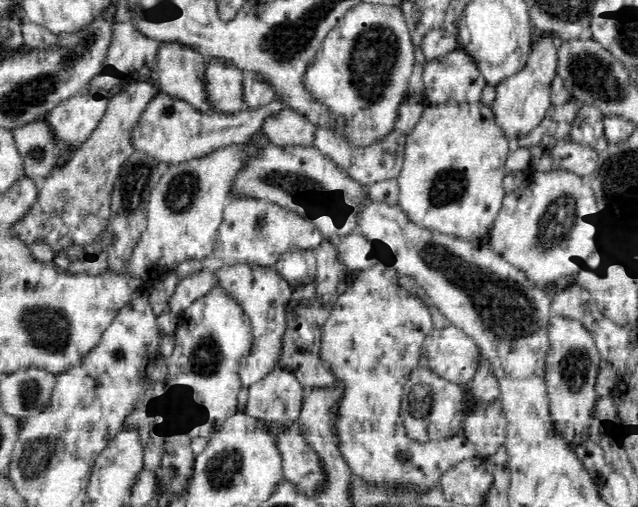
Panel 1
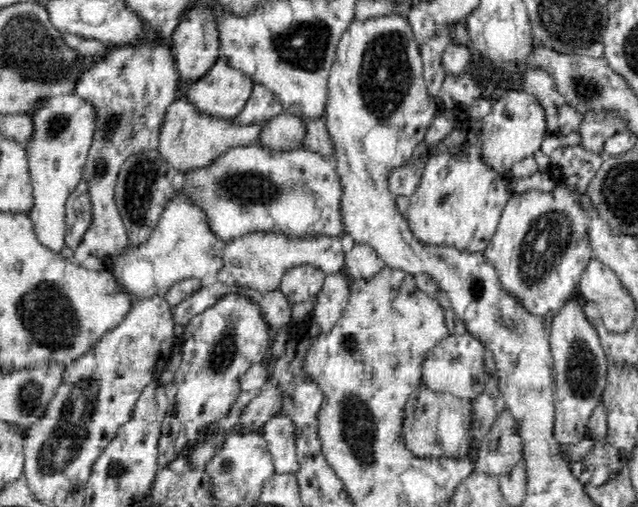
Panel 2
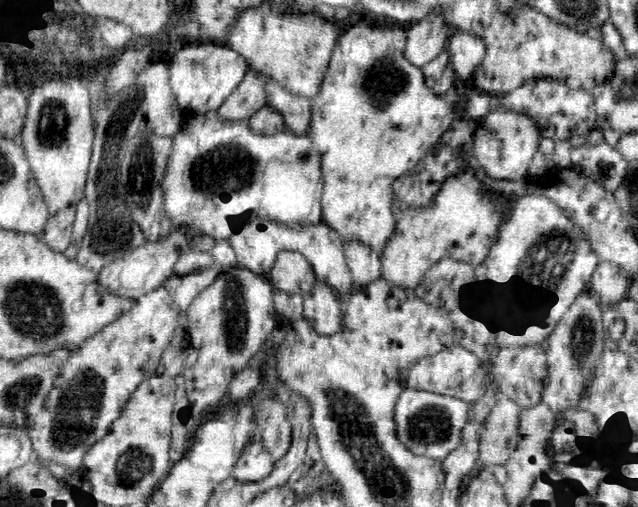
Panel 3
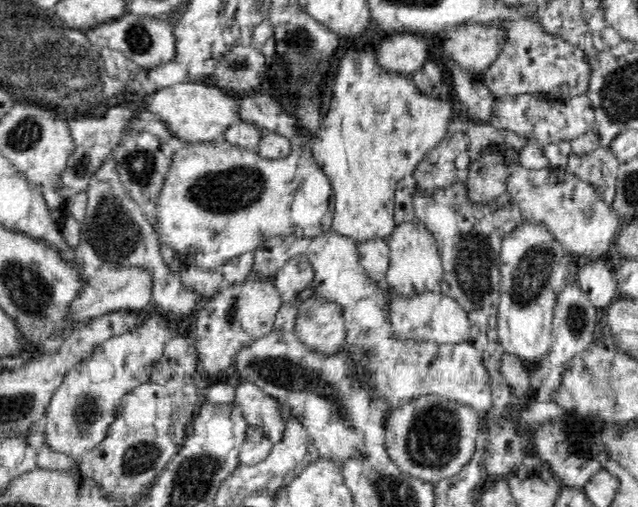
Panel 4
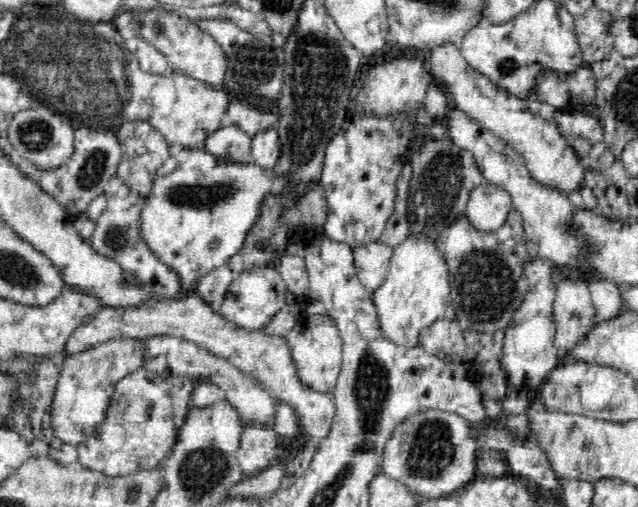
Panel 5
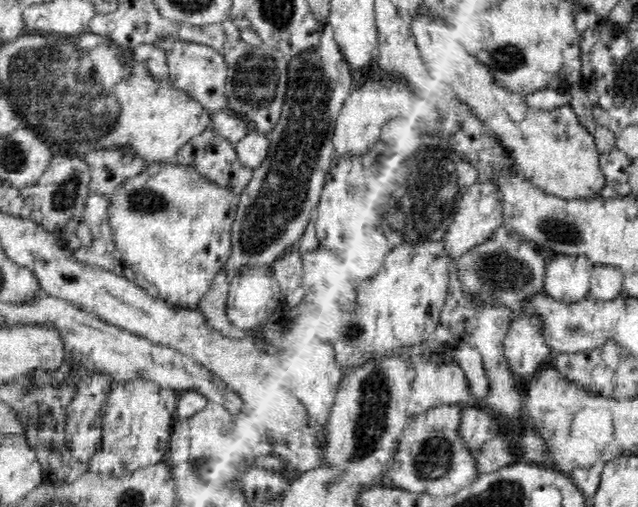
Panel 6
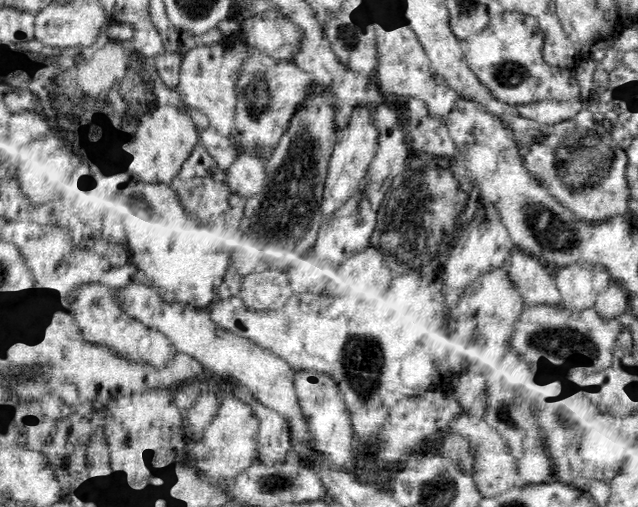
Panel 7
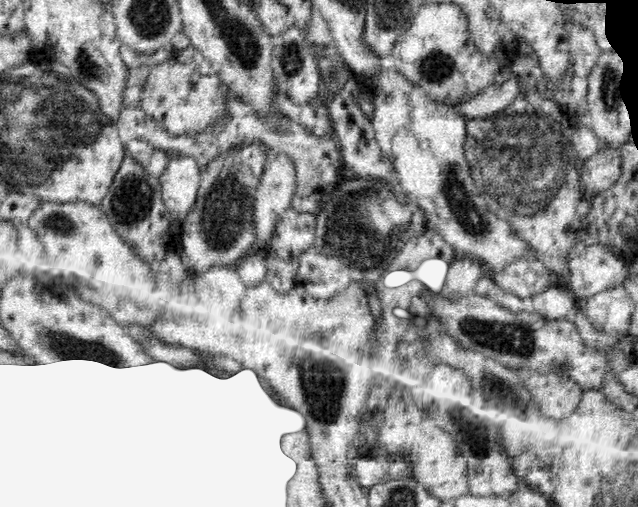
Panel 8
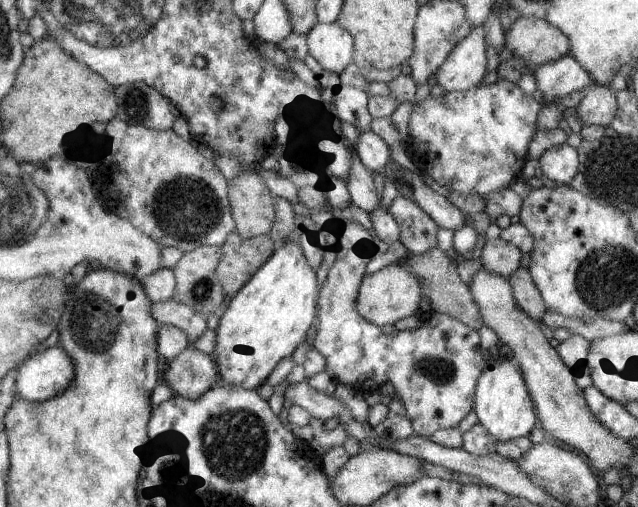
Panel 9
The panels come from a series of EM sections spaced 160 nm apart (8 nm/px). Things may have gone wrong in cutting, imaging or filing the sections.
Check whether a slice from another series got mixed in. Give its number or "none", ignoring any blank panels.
9

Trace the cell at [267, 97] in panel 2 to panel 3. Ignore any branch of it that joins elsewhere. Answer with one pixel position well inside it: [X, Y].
[250, 96]

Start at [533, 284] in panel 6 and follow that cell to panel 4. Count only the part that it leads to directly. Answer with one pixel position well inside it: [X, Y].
[468, 235]

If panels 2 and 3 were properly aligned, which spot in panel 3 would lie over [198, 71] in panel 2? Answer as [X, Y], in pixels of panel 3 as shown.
[195, 50]

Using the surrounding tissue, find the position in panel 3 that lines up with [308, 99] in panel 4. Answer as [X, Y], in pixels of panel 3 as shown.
[305, 82]

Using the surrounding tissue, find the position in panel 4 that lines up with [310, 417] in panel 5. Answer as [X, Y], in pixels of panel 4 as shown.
[310, 411]

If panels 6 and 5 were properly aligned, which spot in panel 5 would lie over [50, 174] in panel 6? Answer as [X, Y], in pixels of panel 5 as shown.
[67, 159]

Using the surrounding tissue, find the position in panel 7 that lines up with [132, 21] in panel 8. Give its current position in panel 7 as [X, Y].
[185, 3]

